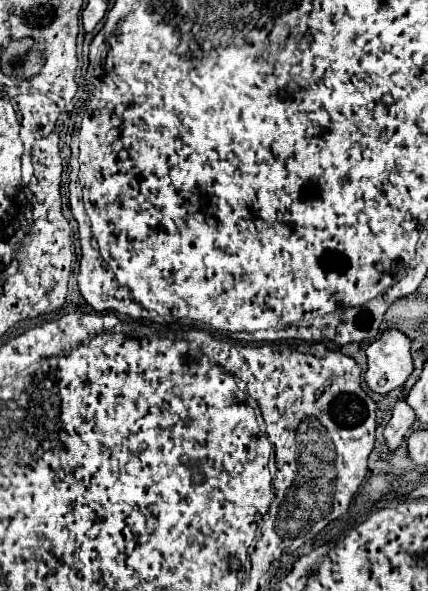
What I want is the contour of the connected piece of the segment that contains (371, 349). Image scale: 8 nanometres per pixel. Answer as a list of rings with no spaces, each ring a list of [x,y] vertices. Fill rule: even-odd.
[[[384,330],[382,336],[366,348],[368,370],[364,380],[376,394],[388,394],[408,380],[412,374],[410,340],[398,330]]]

